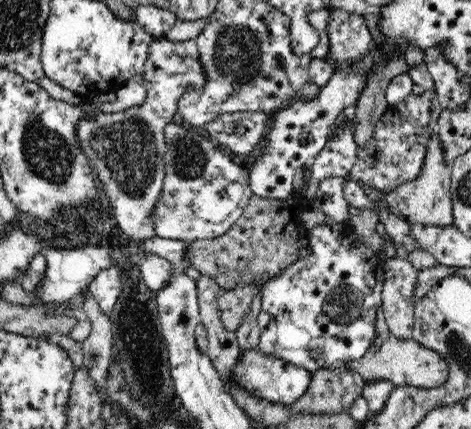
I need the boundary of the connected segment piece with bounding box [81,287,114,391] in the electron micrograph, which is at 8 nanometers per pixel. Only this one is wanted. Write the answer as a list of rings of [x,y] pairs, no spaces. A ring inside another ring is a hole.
[[[90,287],[84,290],[81,308],[93,322],[90,335],[82,342],[85,357],[83,366],[88,367],[88,373],[96,381],[98,389],[105,391],[108,366],[113,359],[111,355],[114,344],[112,323],[108,316],[102,314]]]

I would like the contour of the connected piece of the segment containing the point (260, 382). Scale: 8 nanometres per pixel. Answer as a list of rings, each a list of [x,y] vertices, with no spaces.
[[[255,346],[248,351],[239,351],[236,362],[229,370],[229,382],[233,386],[243,388],[254,398],[289,405],[305,393],[311,379],[311,373],[304,367],[286,362],[272,354],[264,353],[260,347]]]

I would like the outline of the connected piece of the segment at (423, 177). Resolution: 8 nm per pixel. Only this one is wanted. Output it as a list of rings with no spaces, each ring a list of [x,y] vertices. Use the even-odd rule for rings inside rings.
[[[438,130],[430,136],[427,142],[425,157],[416,178],[407,180],[395,189],[382,194],[385,206],[395,215],[411,222],[420,222],[424,225],[452,225],[452,201],[451,201],[451,168],[444,159],[444,149]]]

